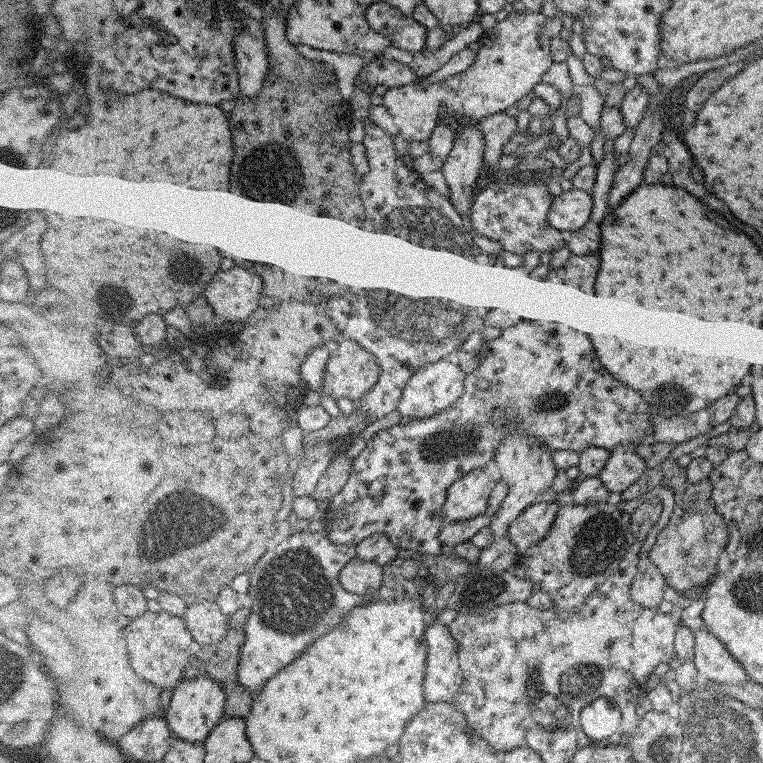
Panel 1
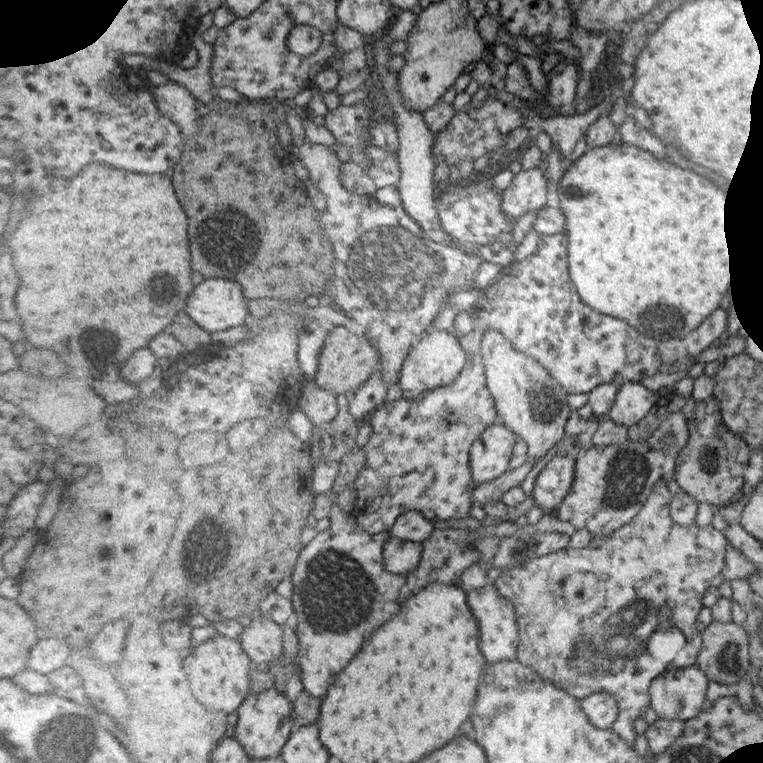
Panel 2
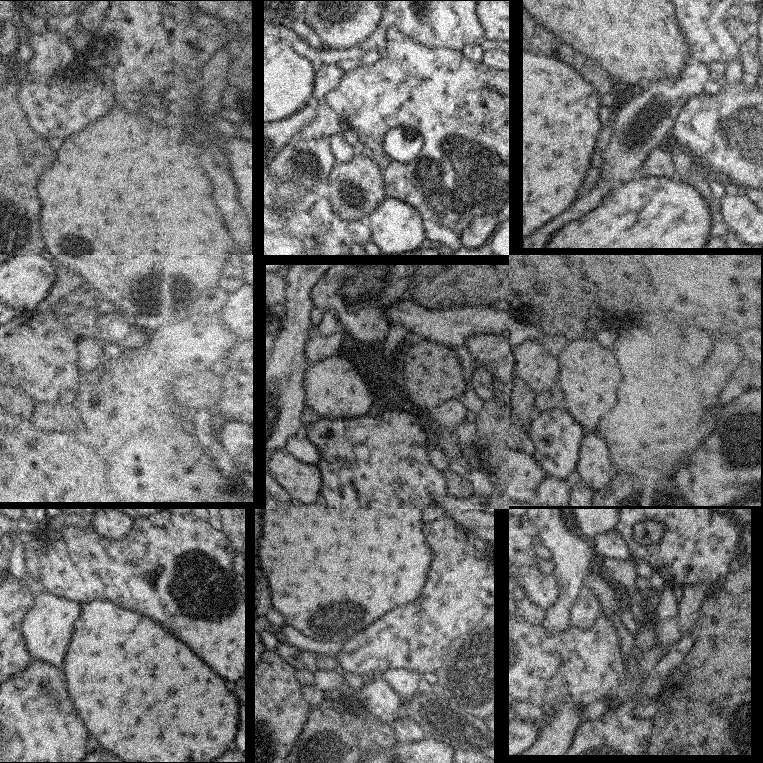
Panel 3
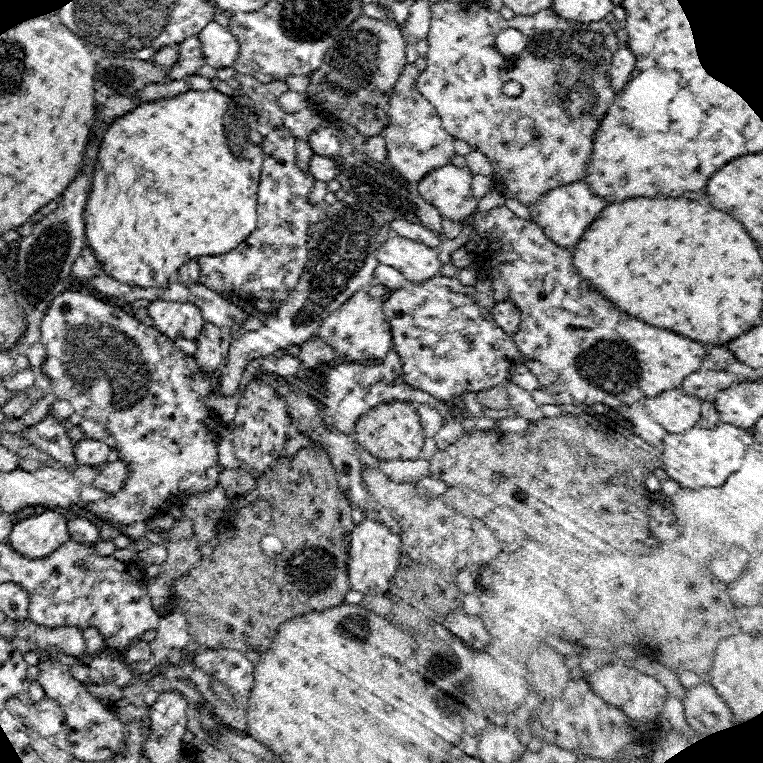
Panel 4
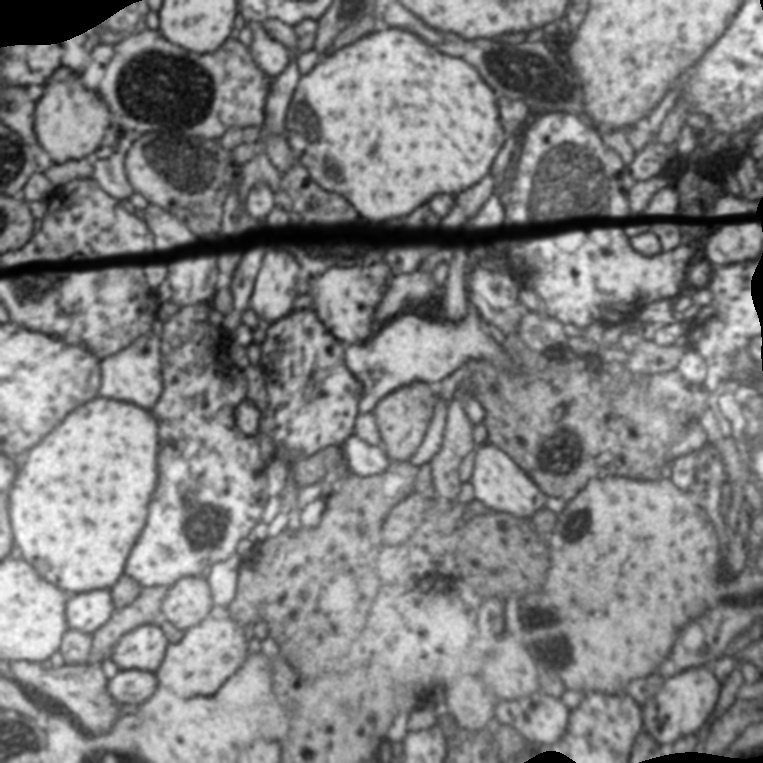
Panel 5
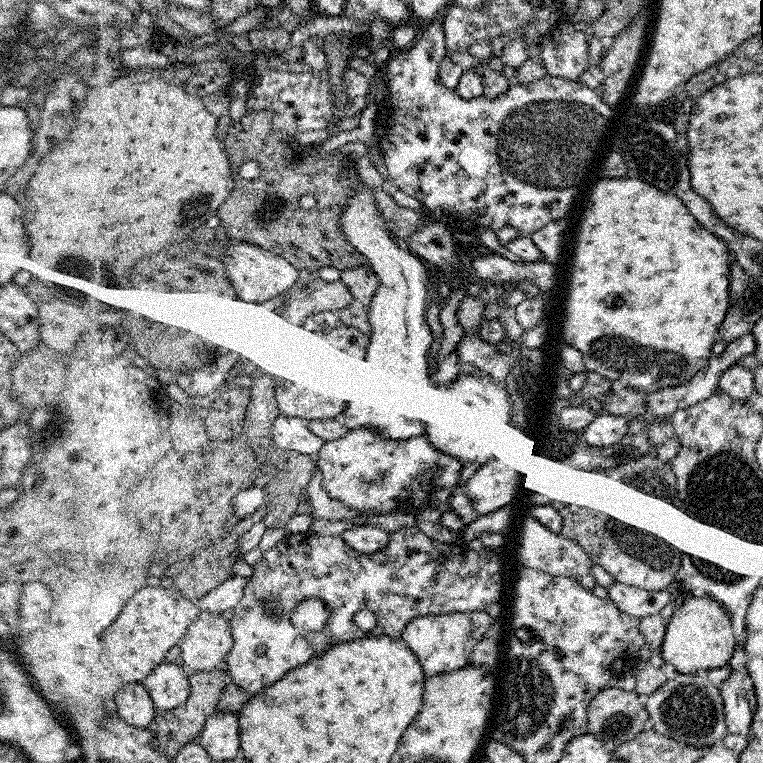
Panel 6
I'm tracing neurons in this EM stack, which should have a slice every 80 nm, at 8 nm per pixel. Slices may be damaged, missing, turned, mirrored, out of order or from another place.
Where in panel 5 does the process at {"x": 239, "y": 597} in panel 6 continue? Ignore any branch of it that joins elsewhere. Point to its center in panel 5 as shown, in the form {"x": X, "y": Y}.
{"x": 223, "y": 574}

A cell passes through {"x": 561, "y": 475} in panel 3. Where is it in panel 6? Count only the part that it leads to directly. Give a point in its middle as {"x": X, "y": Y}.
{"x": 170, "y": 686}

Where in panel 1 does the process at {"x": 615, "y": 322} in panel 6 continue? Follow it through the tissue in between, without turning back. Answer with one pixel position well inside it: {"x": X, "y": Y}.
{"x": 687, "y": 296}

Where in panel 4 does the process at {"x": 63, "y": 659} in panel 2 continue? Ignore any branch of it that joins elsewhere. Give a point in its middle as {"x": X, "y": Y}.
{"x": 757, "y": 618}

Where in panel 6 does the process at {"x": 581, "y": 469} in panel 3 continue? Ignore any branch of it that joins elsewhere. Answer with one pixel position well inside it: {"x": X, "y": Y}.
{"x": 135, "y": 705}

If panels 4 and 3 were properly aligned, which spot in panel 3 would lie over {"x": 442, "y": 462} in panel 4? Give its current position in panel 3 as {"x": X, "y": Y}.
{"x": 491, "y": 409}

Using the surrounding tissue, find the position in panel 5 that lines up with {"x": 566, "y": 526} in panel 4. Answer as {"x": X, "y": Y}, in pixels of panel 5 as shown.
{"x": 348, "y": 606}

